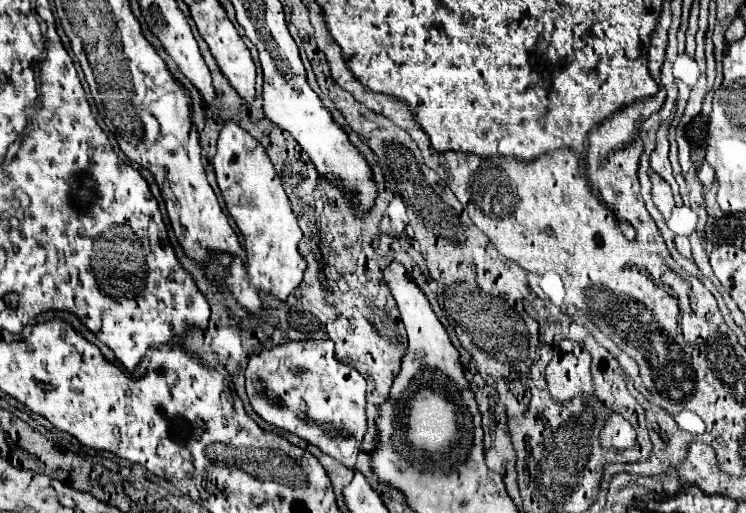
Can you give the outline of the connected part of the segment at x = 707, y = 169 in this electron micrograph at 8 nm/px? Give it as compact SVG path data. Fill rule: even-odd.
M704 162L702 168L700 168L700 172L698 172L698 178L704 184L704 190L708 190L710 184L712 184L712 180L714 180L714 168L708 162Z

